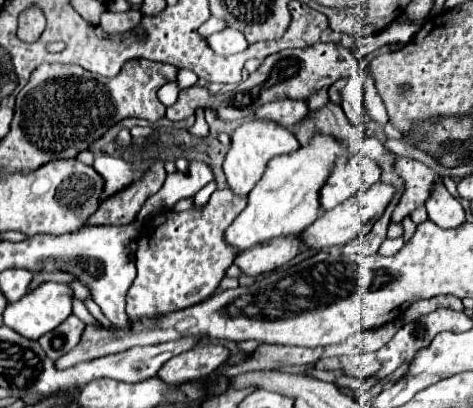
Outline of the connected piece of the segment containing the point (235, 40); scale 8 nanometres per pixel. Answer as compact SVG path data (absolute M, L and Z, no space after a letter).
M224 29L220 33L210 35L208 37L208 45L218 55L232 55L232 53L242 53L248 47L248 41L246 41L246 37L240 31Z

